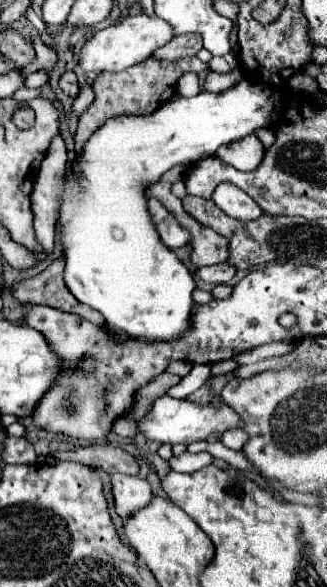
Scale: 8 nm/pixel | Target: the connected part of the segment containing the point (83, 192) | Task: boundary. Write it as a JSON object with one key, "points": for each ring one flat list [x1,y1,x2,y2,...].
{"points":[[245,80,245,82,239,82,237,86,225,90,225,92,199,92,197,96,193,98,181,98,181,100,175,100,175,102,169,102,169,104,163,104,159,110,155,110,153,114,149,116,143,116,143,118,137,118,137,116,117,116,117,118,111,118,105,122,103,128,99,128,91,138,89,142,85,144,83,148,83,160,79,162,77,166,77,178,73,180,67,180,65,182,65,190,61,192,61,216,59,216,59,222,61,222,61,244,63,244,63,256,65,256,65,284,67,288,73,292,73,296,91,306,93,310,101,312,105,316,105,322,129,332,133,338,137,340,147,340,147,342,169,342,173,338,181,338,181,334,185,334,185,330,189,330,189,314,195,306,195,300,193,300,193,290,197,288,191,272,187,270,187,266,167,248,163,246,149,214,147,214,147,198,145,198,145,186,157,182,161,178,163,172,167,172,169,168,173,168,175,164,189,164,189,162,197,162,201,158,207,158,207,156,213,156,217,152,217,148,229,144,229,142,237,142,249,134,255,134,255,130,259,128,269,128,271,122,275,122,279,118,279,114,283,112,283,94,279,94,279,90,271,84,263,84,263,82,251,82,251,80]]}

